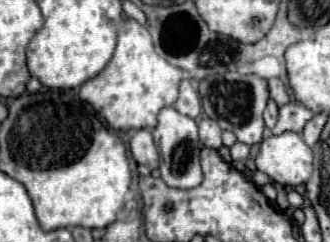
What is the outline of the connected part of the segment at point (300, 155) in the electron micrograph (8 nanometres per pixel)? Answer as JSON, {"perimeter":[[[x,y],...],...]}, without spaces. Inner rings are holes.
{"perimeter":[[[286,132],[262,140],[256,168],[282,186],[304,184],[312,174],[312,150],[300,134]]]}

